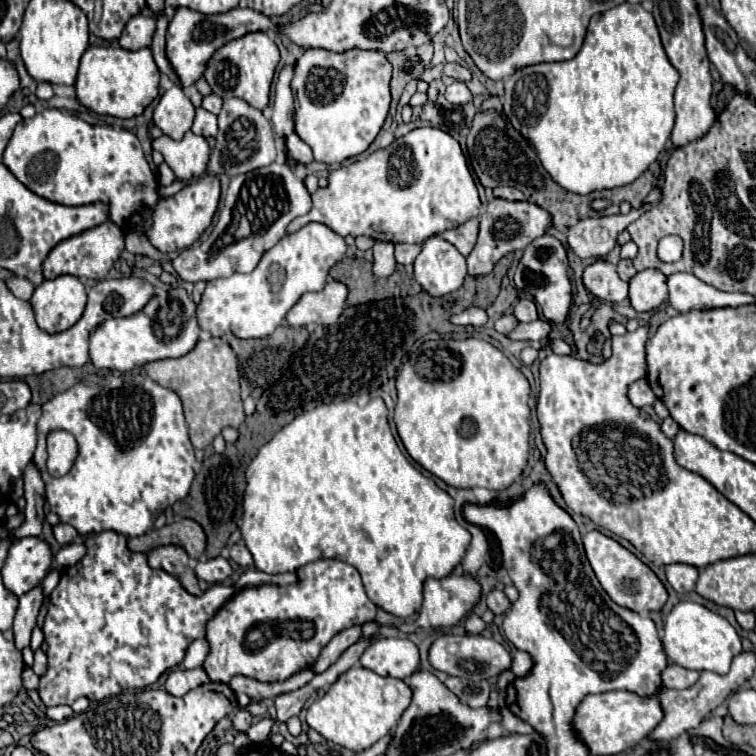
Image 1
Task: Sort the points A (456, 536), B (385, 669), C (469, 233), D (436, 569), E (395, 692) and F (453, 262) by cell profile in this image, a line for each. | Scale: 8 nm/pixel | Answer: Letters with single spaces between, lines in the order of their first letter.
A D
B
C
E
F

